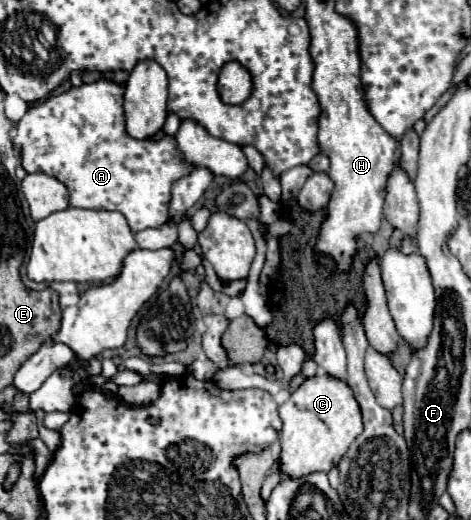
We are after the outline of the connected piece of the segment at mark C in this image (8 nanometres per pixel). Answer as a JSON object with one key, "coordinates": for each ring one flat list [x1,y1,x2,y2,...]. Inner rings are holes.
{"coordinates":[[329,375,307,379,283,405,279,405,283,421,279,435,279,469,283,477,299,479,315,471,329,473,345,455,353,439,363,431,361,411,345,381]]}

